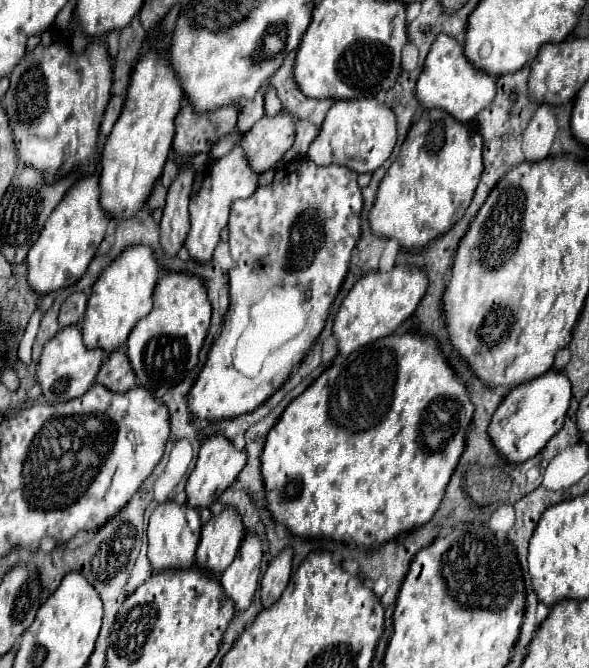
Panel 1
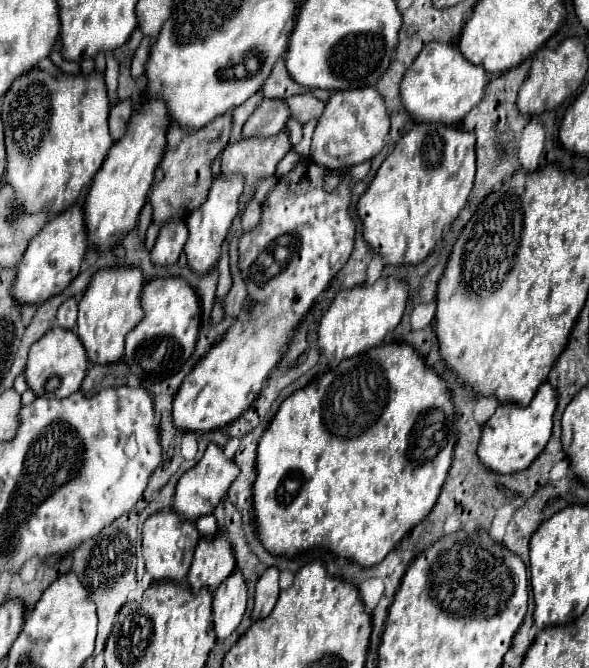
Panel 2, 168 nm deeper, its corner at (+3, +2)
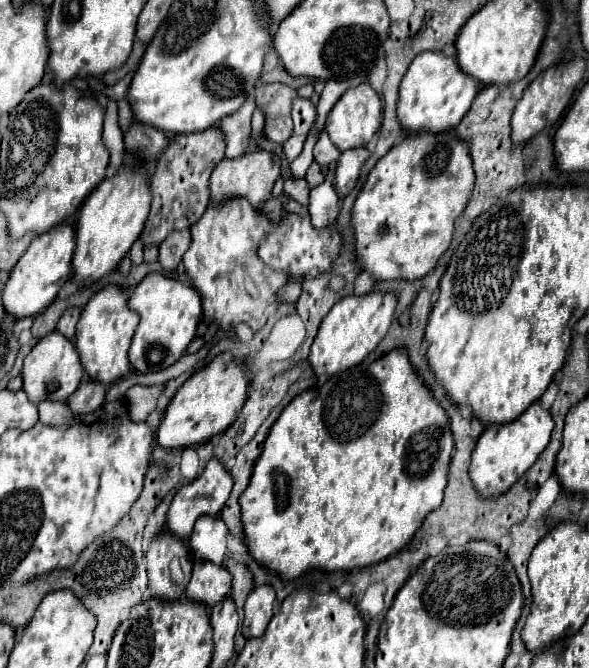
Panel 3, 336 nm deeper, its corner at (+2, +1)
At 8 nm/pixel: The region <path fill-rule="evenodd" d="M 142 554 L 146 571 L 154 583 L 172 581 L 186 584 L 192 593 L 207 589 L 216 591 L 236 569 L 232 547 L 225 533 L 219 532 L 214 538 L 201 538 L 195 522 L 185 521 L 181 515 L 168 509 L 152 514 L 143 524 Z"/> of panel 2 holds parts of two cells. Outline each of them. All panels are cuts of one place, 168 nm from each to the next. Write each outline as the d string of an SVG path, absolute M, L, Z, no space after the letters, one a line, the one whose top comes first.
M168 509L152 514L143 525L142 554L146 566L145 573L151 576L154 583L172 581L184 584L201 537L195 522L187 522L181 515Z
M220 531L214 538L200 537L185 584L192 593L199 593L200 589L213 593L235 569L232 547Z

